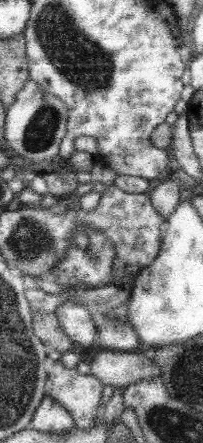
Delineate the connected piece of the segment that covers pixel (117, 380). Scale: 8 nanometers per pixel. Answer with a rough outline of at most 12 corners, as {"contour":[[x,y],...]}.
{"contour":[[106,349],[89,374],[112,388],[149,380],[158,372],[149,353]]}

